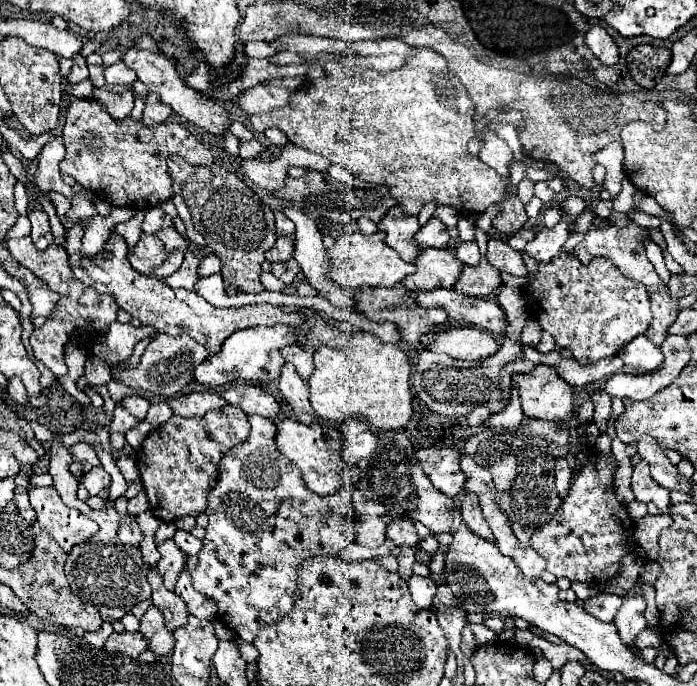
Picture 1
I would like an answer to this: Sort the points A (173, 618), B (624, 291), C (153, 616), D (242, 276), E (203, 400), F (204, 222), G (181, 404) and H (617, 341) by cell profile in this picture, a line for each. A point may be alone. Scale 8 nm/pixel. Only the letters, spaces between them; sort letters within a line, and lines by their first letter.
A
B H
C
D F
E G

